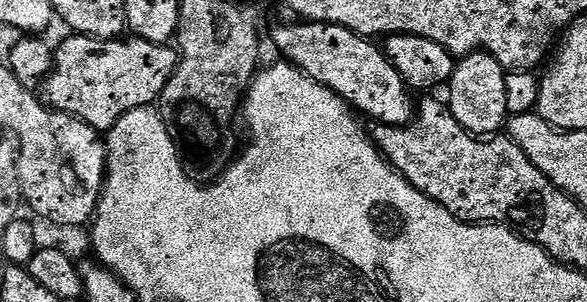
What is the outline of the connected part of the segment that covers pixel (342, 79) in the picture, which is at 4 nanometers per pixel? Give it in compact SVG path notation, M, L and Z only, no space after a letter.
M294 24L298 25L282 25L274 33L274 45L286 56L283 58L289 64L295 65L304 75L316 79L316 83L328 87L363 118L371 117L371 122L408 125L414 120L415 94L404 83L400 71L396 71L394 62L379 46L378 49L374 46L377 44L371 38L362 37L339 25Z

